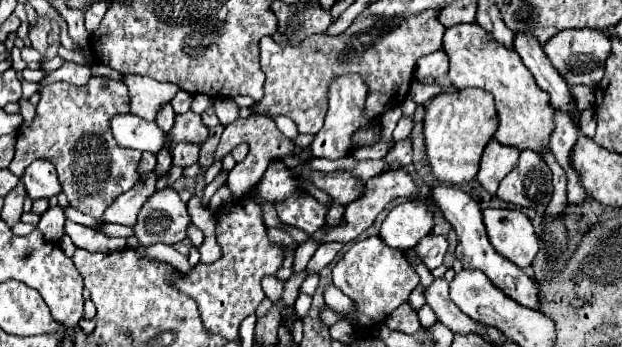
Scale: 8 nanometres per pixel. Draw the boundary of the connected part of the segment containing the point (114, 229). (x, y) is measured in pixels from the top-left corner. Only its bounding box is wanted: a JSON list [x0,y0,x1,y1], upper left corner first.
[99,224,133,238]

